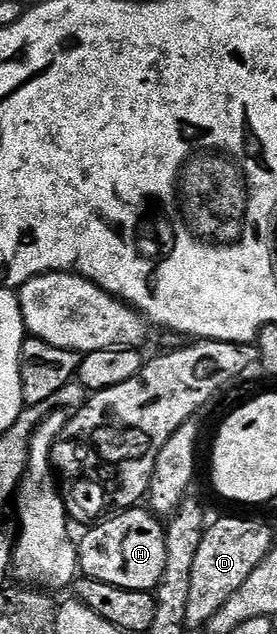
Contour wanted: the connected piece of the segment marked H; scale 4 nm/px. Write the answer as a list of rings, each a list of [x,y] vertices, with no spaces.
[[[130,507],[112,515],[110,521],[102,520],[86,528],[89,530],[85,538],[77,545],[80,572],[91,579],[131,591],[156,590],[159,579],[163,579],[163,567],[167,567],[166,526],[162,522],[160,525],[157,522],[160,520],[145,507]]]

